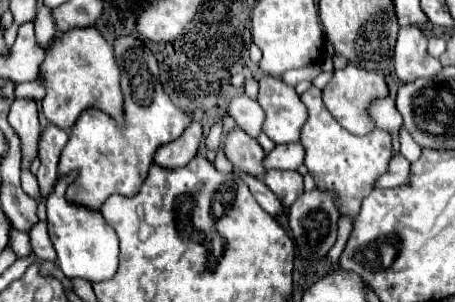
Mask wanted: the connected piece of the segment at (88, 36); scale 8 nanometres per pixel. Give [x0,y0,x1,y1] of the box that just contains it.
[40,27,124,129]

